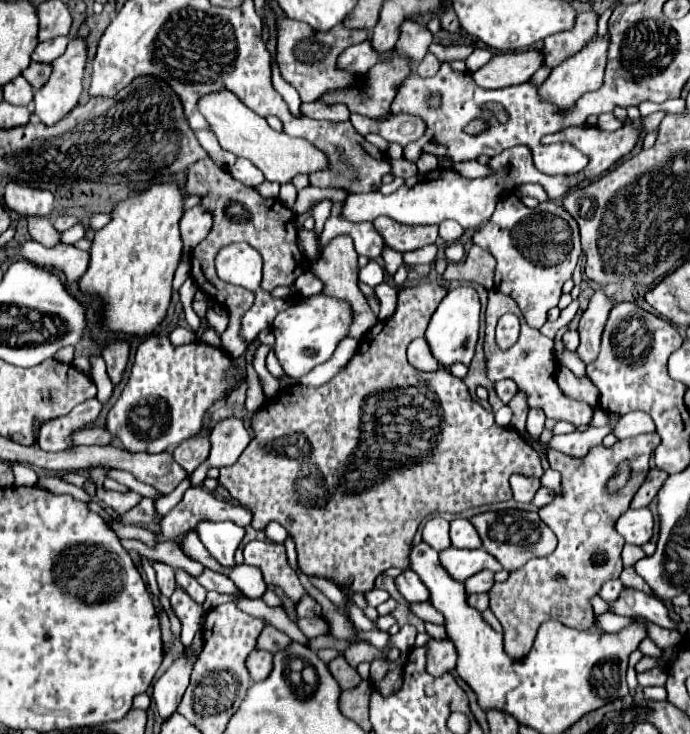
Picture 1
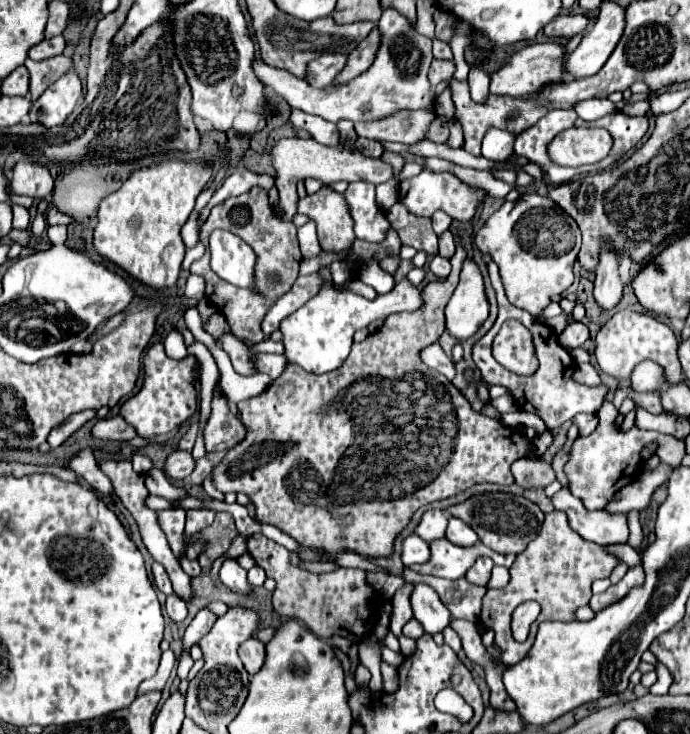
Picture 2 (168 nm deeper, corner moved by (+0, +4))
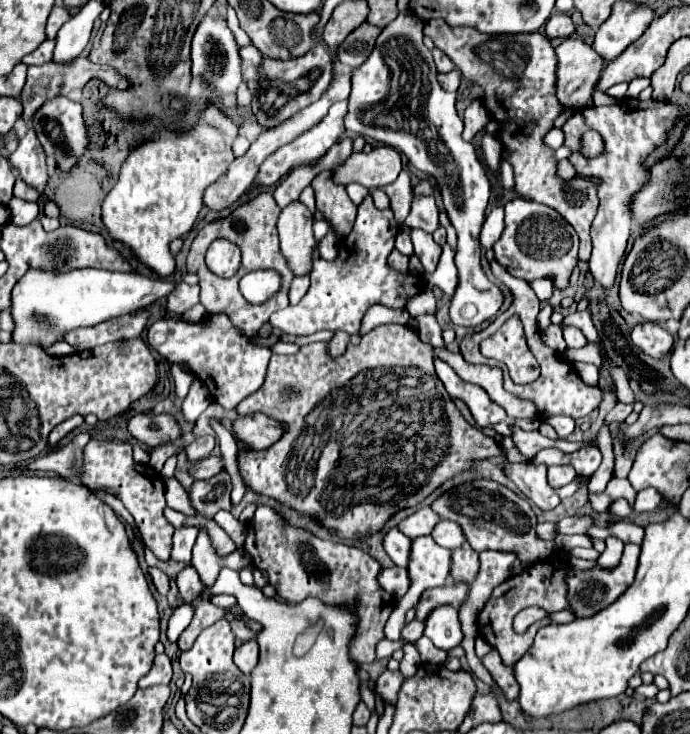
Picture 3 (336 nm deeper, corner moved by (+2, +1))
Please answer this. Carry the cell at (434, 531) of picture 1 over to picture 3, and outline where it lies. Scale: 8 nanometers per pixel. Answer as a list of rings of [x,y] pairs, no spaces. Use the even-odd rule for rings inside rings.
[[[422,507],[418,509],[416,513],[412,513],[410,517],[406,517],[398,529],[410,537],[410,539],[416,539],[416,537],[422,537],[422,535],[430,535],[434,531],[434,527],[440,523],[442,517],[438,517],[438,513],[434,513],[430,507]]]

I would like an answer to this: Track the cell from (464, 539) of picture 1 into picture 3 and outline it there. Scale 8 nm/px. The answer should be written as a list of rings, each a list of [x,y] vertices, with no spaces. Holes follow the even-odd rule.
[[[440,521],[436,525],[436,529],[432,531],[432,537],[434,537],[434,541],[440,547],[446,547],[450,551],[460,549],[460,545],[466,543],[466,537],[464,537],[462,527],[458,523],[454,523],[454,521]]]

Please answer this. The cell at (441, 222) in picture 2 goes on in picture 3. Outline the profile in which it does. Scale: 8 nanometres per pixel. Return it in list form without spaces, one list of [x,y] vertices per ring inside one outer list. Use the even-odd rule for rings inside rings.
[[[418,197],[412,201],[412,211],[406,219],[406,227],[420,227],[426,233],[434,233],[440,227],[434,197]]]

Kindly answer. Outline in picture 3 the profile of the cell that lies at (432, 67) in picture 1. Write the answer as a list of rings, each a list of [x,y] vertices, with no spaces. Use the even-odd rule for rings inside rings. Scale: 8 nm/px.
[[[452,69],[448,73],[438,73],[438,83],[444,91],[456,91],[460,85],[460,71]]]

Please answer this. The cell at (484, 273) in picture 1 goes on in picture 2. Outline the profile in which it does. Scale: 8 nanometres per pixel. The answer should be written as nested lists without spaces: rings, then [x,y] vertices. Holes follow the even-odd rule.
[[[446,230],[446,234],[442,234],[438,240],[440,240],[440,256],[452,258],[452,254],[454,254],[454,234],[450,230]]]

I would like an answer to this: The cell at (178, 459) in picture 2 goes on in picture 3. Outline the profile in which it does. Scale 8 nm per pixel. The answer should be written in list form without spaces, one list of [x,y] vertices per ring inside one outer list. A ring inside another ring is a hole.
[[[210,455],[210,457],[206,457],[206,459],[200,459],[200,461],[192,463],[190,475],[192,475],[194,479],[208,479],[208,477],[216,475],[220,469],[222,469],[220,457],[212,457],[212,455]]]

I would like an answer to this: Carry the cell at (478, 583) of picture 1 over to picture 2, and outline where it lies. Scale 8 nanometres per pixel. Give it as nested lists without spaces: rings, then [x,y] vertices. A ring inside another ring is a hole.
[[[482,556],[478,558],[478,562],[474,562],[474,566],[466,572],[466,580],[470,584],[476,584],[476,586],[486,586],[488,580],[490,580],[490,572],[494,568],[494,562],[488,558],[488,556]]]

